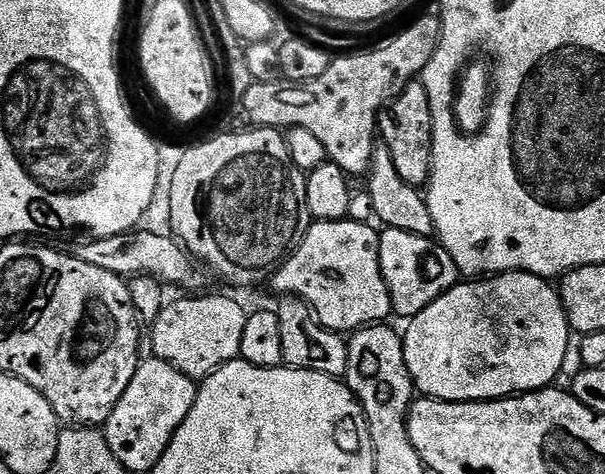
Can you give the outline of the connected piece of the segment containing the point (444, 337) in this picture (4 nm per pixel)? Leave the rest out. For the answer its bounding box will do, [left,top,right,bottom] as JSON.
[403,270,571,402]

